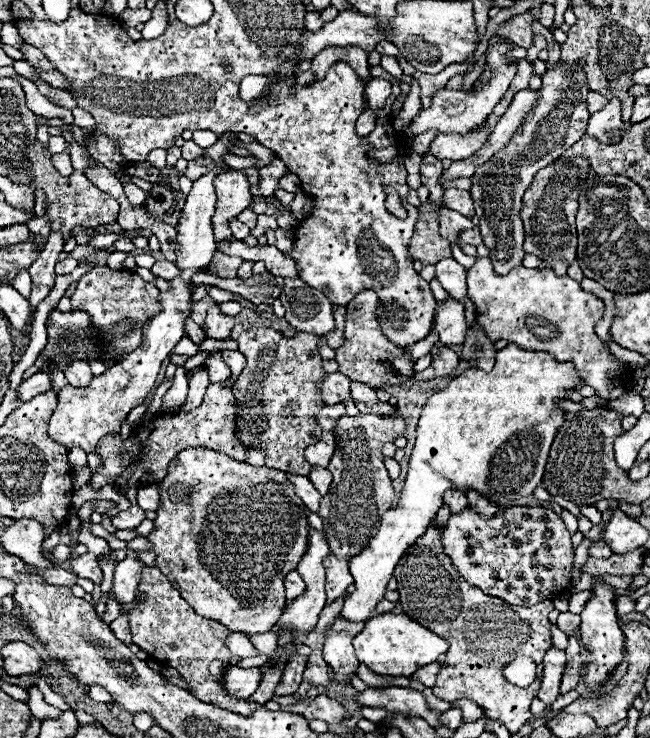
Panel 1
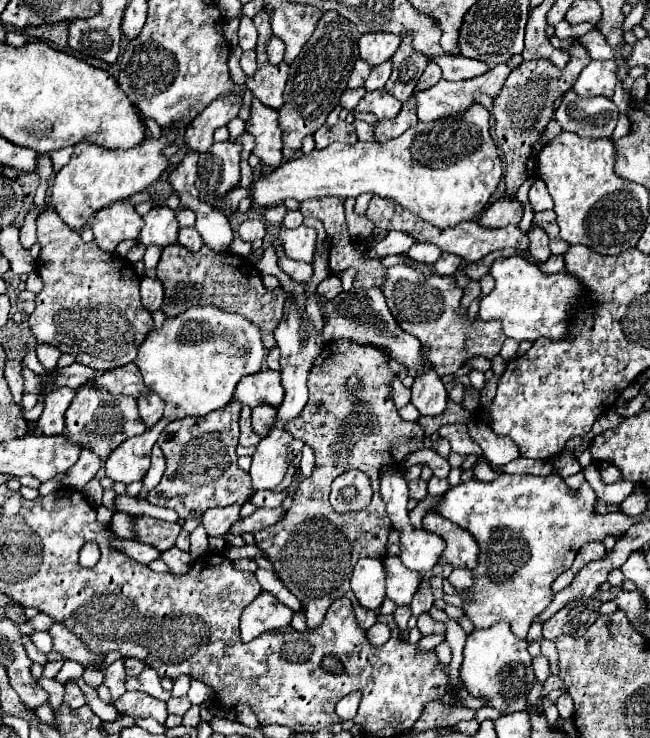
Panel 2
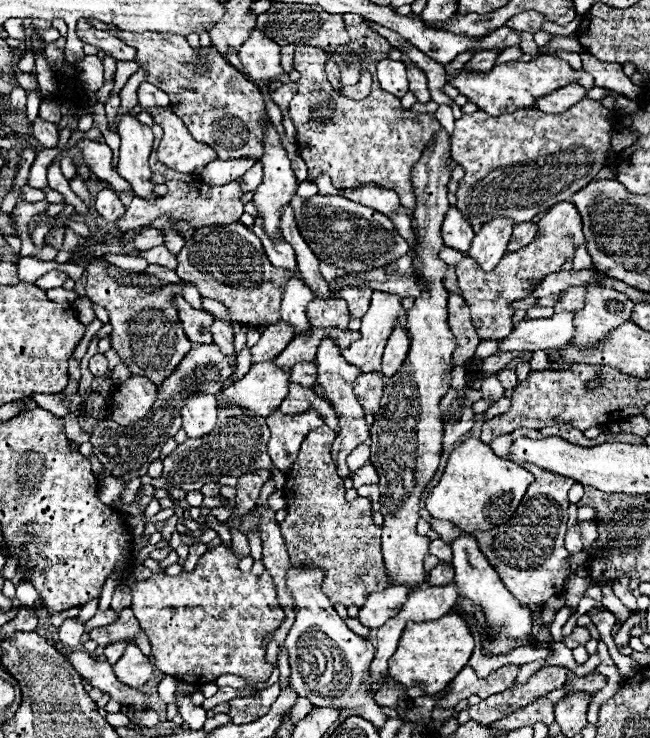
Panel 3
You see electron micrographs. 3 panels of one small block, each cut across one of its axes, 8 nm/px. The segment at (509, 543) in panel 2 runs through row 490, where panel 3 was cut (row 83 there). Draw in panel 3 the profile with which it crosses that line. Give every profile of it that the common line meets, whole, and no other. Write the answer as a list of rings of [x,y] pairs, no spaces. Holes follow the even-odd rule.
[[[540,54],[536,60],[532,62],[504,62],[494,66],[490,72],[480,74],[480,72],[468,72],[468,70],[460,70],[456,76],[446,74],[446,80],[450,86],[458,88],[460,94],[464,94],[472,104],[476,104],[480,110],[492,114],[492,116],[500,116],[500,114],[508,114],[508,112],[516,112],[522,108],[532,108],[534,102],[540,96],[546,96],[550,92],[554,92],[556,88],[564,88],[572,82],[584,86],[586,90],[590,90],[594,86],[594,78],[592,74],[584,72],[584,70],[574,70],[570,68],[570,64],[566,60],[560,60],[554,54]]]

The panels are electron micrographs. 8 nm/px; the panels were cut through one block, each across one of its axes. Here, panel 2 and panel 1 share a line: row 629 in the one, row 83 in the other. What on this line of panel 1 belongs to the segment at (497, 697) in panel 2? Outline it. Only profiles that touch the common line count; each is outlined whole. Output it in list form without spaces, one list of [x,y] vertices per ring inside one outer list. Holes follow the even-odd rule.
[[[506,40],[504,44],[496,44],[488,56],[486,56],[486,66],[494,72],[494,76],[482,84],[478,90],[470,90],[470,92],[460,92],[460,90],[440,90],[436,92],[432,106],[428,110],[422,110],[418,118],[414,118],[412,122],[412,132],[414,134],[424,134],[428,130],[438,130],[438,132],[470,132],[476,124],[480,124],[480,120],[488,118],[492,108],[502,100],[502,96],[508,92],[508,86],[514,78],[516,66],[514,60],[506,58],[506,52],[512,48],[514,44],[510,40]]]

